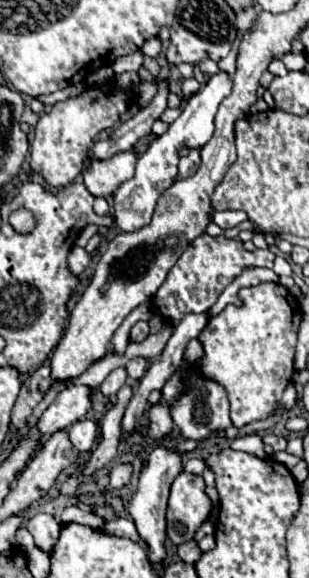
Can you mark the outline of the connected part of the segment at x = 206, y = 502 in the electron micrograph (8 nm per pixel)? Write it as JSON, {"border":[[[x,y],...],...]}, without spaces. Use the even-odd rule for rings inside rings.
{"border":[[[180,472],[172,482],[168,512],[166,512],[166,522],[168,522],[166,532],[176,546],[190,542],[198,526],[212,512],[212,502],[204,488],[206,488],[204,478],[198,474]]]}

